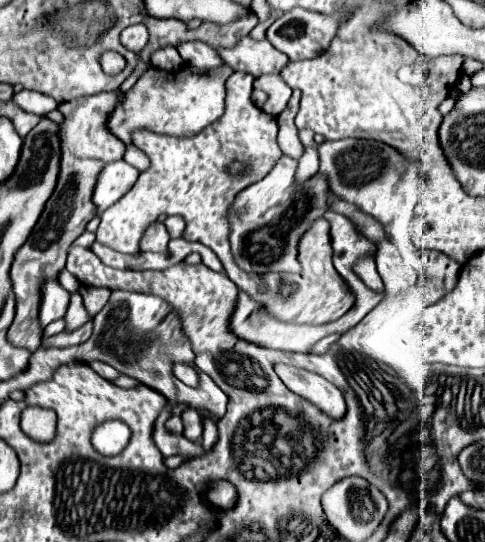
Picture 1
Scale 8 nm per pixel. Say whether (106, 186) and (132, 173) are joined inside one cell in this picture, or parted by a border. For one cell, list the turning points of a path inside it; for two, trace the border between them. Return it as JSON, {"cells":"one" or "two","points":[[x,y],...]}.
{"cells":"one","points":[[118,181]]}

